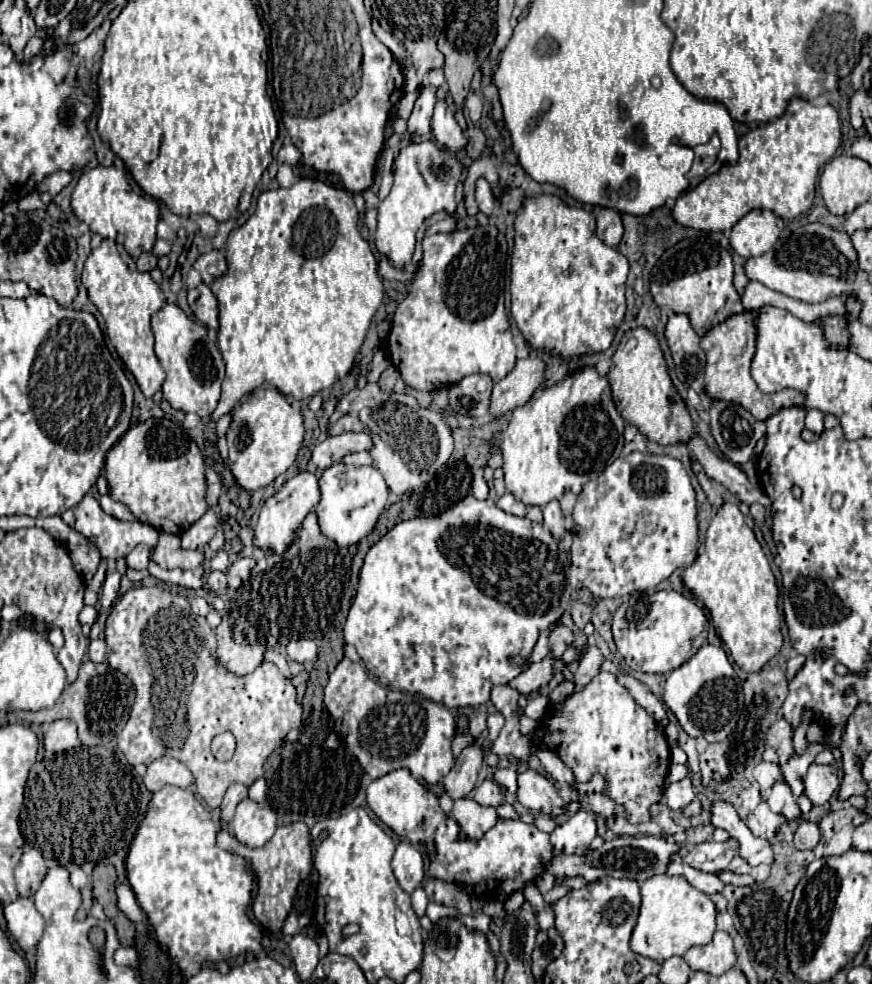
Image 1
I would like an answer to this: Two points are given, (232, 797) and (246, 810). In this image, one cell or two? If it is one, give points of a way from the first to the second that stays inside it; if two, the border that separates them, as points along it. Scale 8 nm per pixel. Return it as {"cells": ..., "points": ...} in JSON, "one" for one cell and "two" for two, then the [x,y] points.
{"cells":"two","points":[[228,826],[232,821],[232,818],[234,817],[234,812],[236,811],[237,805],[243,799],[246,799],[248,797]]}

